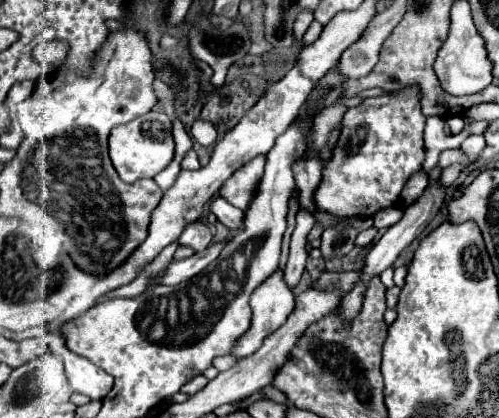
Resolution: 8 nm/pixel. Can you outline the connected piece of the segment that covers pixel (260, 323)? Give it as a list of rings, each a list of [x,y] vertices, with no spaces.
[[[276,271],[252,293],[250,307],[252,307],[250,331],[246,331],[246,335],[242,335],[238,343],[234,343],[232,355],[236,359],[244,359],[246,355],[258,351],[264,337],[270,331],[278,329],[294,309],[294,293],[290,293],[290,289],[284,285],[282,271]]]

